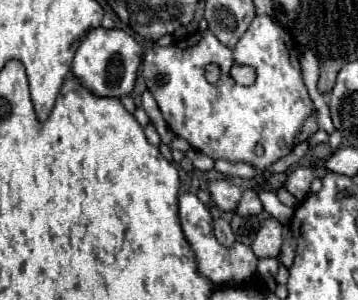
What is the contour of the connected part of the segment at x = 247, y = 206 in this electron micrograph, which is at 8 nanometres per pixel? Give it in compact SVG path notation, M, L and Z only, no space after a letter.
M245 190L239 206L235 208L235 214L237 216L251 216L251 214L259 214L261 210L263 210L263 206L261 206L261 202L257 198L257 192Z

